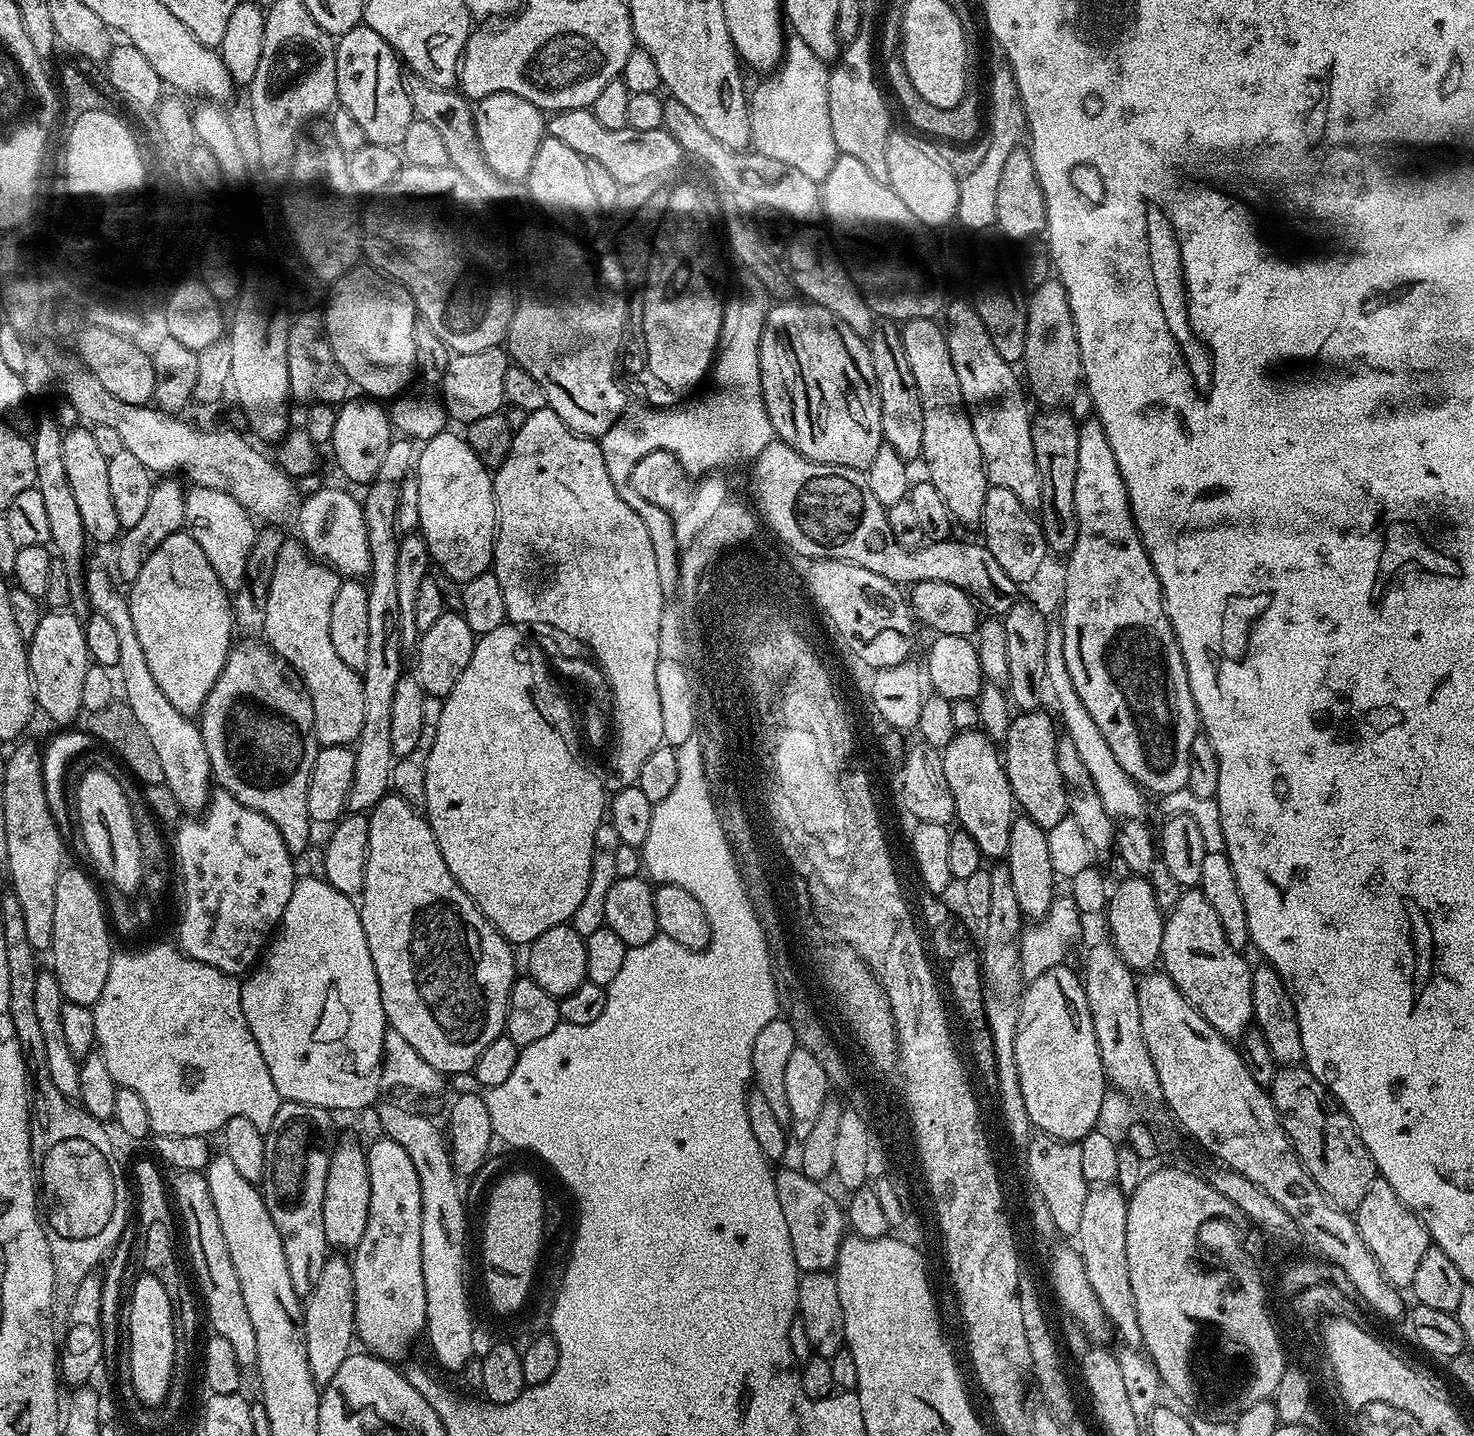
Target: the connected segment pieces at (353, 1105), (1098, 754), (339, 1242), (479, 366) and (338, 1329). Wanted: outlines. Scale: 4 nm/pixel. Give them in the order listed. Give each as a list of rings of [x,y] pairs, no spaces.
[[[301,875],[297,879],[290,894],[290,902],[286,902],[286,910],[282,914],[274,939],[267,945],[262,959],[247,973],[246,979],[241,983],[242,1014],[246,1014],[246,1026],[250,1026],[250,1034],[254,1034],[258,1050],[262,1050],[266,1070],[270,1070],[270,1079],[273,1080],[274,1090],[278,1090],[281,1101],[306,1102],[310,1106],[322,1106],[335,1111],[359,1111],[361,1108],[373,1107],[381,1099],[381,1060],[384,1059],[384,1035],[389,1032],[388,1019],[382,1010],[378,974],[374,970],[374,958],[370,958],[370,946],[366,946],[366,930],[362,930],[362,918],[357,901],[334,890],[334,886],[330,886],[327,880],[316,876]]]
[[[1069,698],[1064,704],[1064,720],[1068,723],[1067,735],[1071,736],[1074,746],[1078,746],[1078,754],[1082,754],[1082,762],[1086,762],[1086,770],[1090,770],[1090,778],[1094,778],[1094,786],[1098,786],[1098,795],[1102,798],[1102,806],[1113,818],[1139,820],[1145,814],[1145,795],[1139,784],[1135,784],[1126,770],[1118,766],[1118,758],[1114,758],[1114,750],[1110,750],[1110,742],[1102,738],[1102,730],[1098,730],[1094,718],[1090,718],[1086,706],[1075,698]]]
[[[348,1138],[335,1145],[326,1174],[326,1194],[322,1198],[322,1226],[326,1230],[326,1242],[332,1250],[354,1250],[366,1234],[366,1218],[370,1214],[370,1174],[368,1173],[368,1153],[359,1139]]]
[[[503,347],[478,350],[478,354],[453,355],[450,366],[446,366],[446,378],[438,386],[445,412],[461,426],[478,422],[478,418],[497,415],[505,407],[505,379],[510,357]]]
[[[344,1254],[329,1255],[328,1261],[322,1266],[320,1276],[312,1287],[312,1293],[306,1297],[304,1310],[304,1337],[306,1338],[306,1362],[310,1364],[310,1374],[317,1386],[323,1386],[338,1374],[342,1362],[353,1351],[354,1337],[356,1334],[356,1299],[354,1298],[354,1286],[352,1285],[352,1265],[349,1257]]]

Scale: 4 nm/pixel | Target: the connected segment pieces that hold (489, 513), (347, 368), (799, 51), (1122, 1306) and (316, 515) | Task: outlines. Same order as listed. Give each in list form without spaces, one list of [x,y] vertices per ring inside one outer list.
[[[445,430],[423,441],[414,465],[414,478],[418,482],[418,532],[429,548],[431,563],[457,582],[478,578],[478,574],[489,571],[498,531],[496,495],[492,493],[493,473],[482,466],[482,462],[478,462],[478,454],[470,450],[467,439],[463,435],[455,436],[451,430]]]
[[[356,266],[333,283],[330,290],[332,293],[328,296],[328,305],[322,308],[324,335],[330,342],[330,350],[334,350],[338,366],[342,366],[342,370],[355,387],[357,384],[364,391],[361,393],[365,397],[395,398],[401,395],[411,385],[408,383],[411,382],[416,367],[418,313],[410,293],[395,280],[388,279],[368,266]]]
[[[795,34],[789,35],[784,45],[784,58],[780,61],[780,67],[767,78],[761,79],[764,81],[756,89],[751,89],[748,106],[752,131],[751,147],[770,158],[778,158],[778,162],[794,170],[802,170],[806,178],[817,182],[822,182],[826,174],[830,174],[838,155],[830,122],[829,71],[826,61],[818,58],[818,54],[814,54],[814,50],[810,50],[810,46],[802,42],[802,38]]]
[[[1115,1183],[1089,1187],[1075,1239],[1080,1240],[1078,1251],[1086,1266],[1086,1278],[1090,1278],[1090,1286],[1094,1286],[1098,1302],[1102,1302],[1109,1325],[1127,1347],[1136,1350],[1143,1345],[1143,1340],[1142,1328],[1138,1326],[1138,1306],[1134,1306],[1134,1290],[1130,1290],[1130,1266],[1126,1266],[1127,1209],[1128,1196]]]
[[[320,488],[296,512],[296,532],[305,548],[344,578],[364,578],[370,572],[370,542],[361,501],[340,488]]]

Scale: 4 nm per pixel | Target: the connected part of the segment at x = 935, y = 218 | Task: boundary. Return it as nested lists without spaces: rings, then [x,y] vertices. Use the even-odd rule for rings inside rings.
[[[892,130],[886,138],[888,185],[902,198],[902,202],[910,209],[910,214],[925,229],[944,228],[955,221],[958,210],[958,190],[960,181],[952,173],[943,154],[931,148],[927,139],[913,134],[911,131],[898,132]]]

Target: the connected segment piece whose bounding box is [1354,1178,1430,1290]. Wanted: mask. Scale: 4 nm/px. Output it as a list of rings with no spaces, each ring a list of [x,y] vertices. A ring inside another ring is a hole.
[[[1379,1178],[1370,1182],[1370,1190],[1362,1197],[1362,1206],[1358,1206],[1354,1219],[1362,1242],[1366,1242],[1370,1254],[1374,1254],[1384,1279],[1401,1290],[1411,1289],[1422,1254],[1426,1254],[1430,1246],[1430,1237],[1424,1223],[1394,1194],[1394,1186]]]

